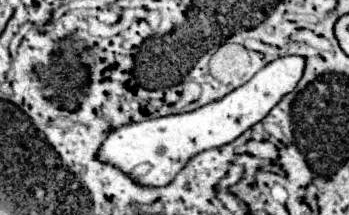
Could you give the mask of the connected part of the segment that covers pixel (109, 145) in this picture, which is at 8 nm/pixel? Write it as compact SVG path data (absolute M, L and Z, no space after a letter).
M284 56L266 64L244 86L194 112L120 126L108 132L104 144L100 146L100 160L118 166L124 174L142 186L166 186L192 156L202 150L220 148L260 122L288 92L292 92L302 72L304 58Z

